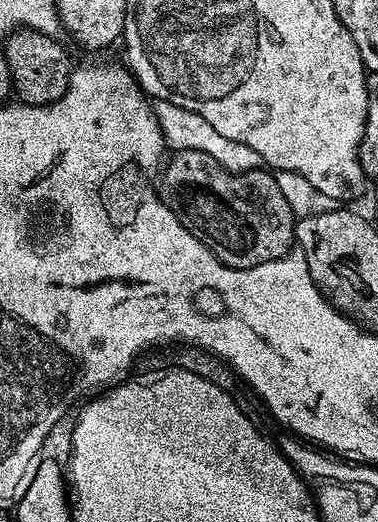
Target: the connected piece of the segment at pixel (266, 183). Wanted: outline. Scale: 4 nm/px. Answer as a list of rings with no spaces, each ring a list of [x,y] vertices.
[[[180,150],[172,155],[161,170],[163,186],[169,190],[168,205],[200,238],[209,243],[219,261],[238,270],[244,270],[260,266],[274,258],[281,258],[296,245],[297,216],[291,210],[289,200],[285,200],[280,179],[274,173],[260,168],[234,174],[226,170],[217,160],[213,160],[213,156],[196,150]]]

